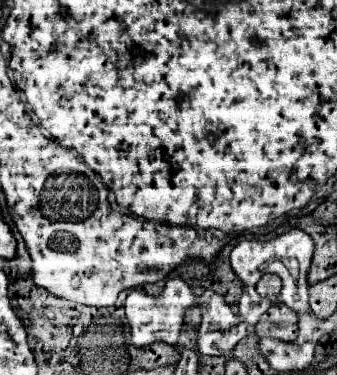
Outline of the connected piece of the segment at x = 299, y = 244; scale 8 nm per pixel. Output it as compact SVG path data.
M291 228L285 234L281 234L273 240L267 240L267 242L259 242L259 240L239 242L231 250L231 268L233 268L235 276L245 286L243 296L247 296L247 312L265 312L267 310L267 302L265 300L257 302L259 296L253 296L255 284L259 282L259 278L265 272L273 272L273 274L283 278L283 290L281 290L279 302L285 304L285 306L297 306L297 302L307 296L307 288L309 288L307 286L307 270L309 270L309 264L311 264L311 256L313 256L313 240L307 232L303 232L299 228Z

